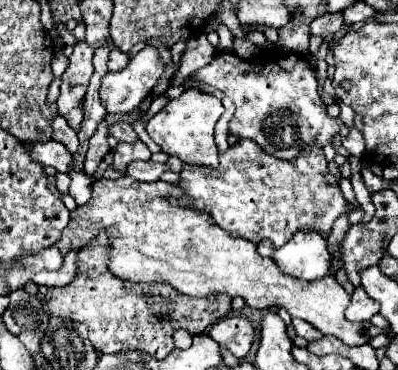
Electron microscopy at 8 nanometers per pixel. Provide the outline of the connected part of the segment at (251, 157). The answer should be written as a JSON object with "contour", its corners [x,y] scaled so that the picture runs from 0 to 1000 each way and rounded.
{"contour":[[[601,378],[555,416],[550,454],[460,443],[450,503],[465,519],[450,551],[520,573],[550,616],[590,638],[641,659],[681,649],[691,670],[766,616],[796,622],[822,643],[847,584],[877,578],[872,541],[822,454],[807,400],[766,400],[741,432],[701,432],[651,400],[641,378]]]}

